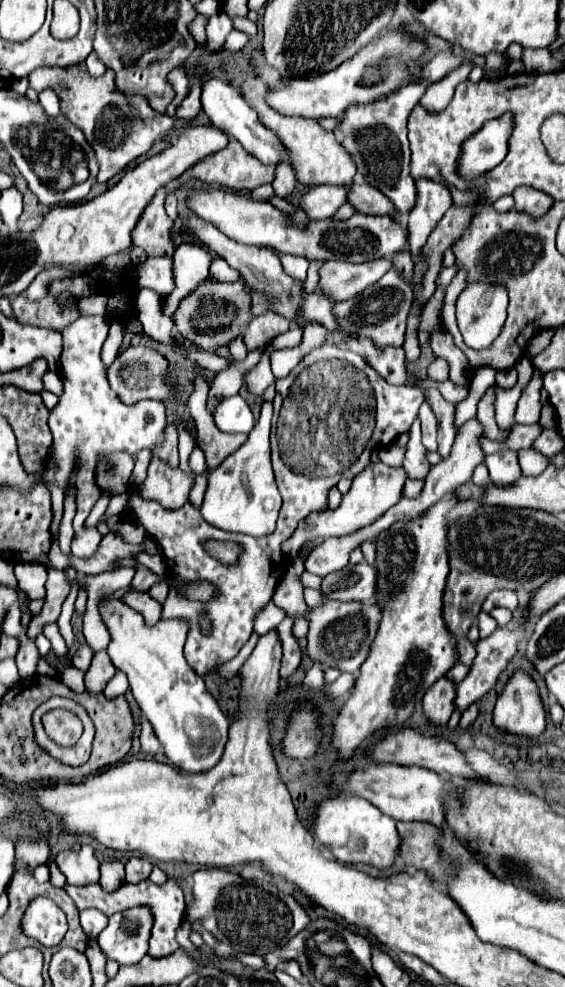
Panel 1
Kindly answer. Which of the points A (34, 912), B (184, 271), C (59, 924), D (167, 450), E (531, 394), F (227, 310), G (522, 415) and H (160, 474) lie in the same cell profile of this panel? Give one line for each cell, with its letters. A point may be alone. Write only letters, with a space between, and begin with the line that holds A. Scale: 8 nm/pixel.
A C
B
D
E G
F
H

